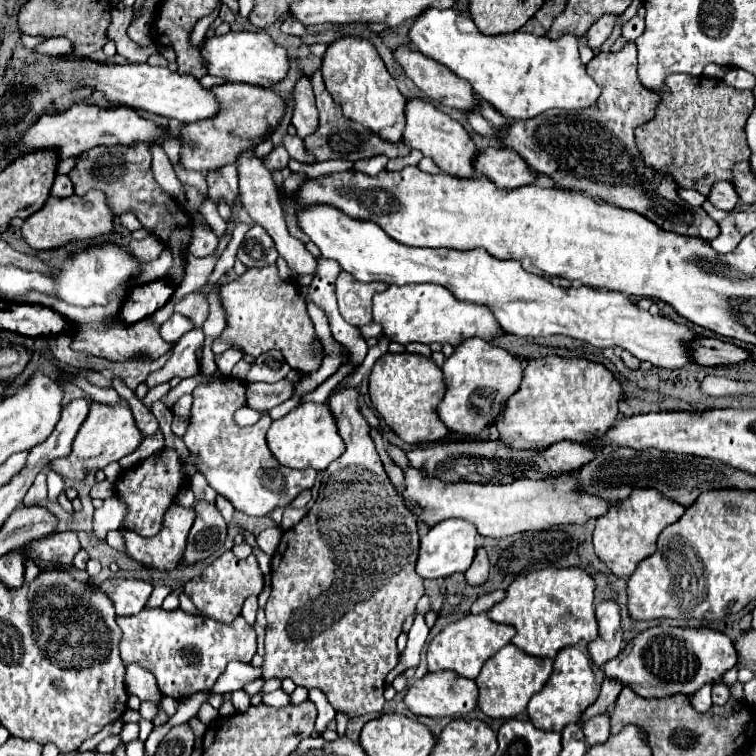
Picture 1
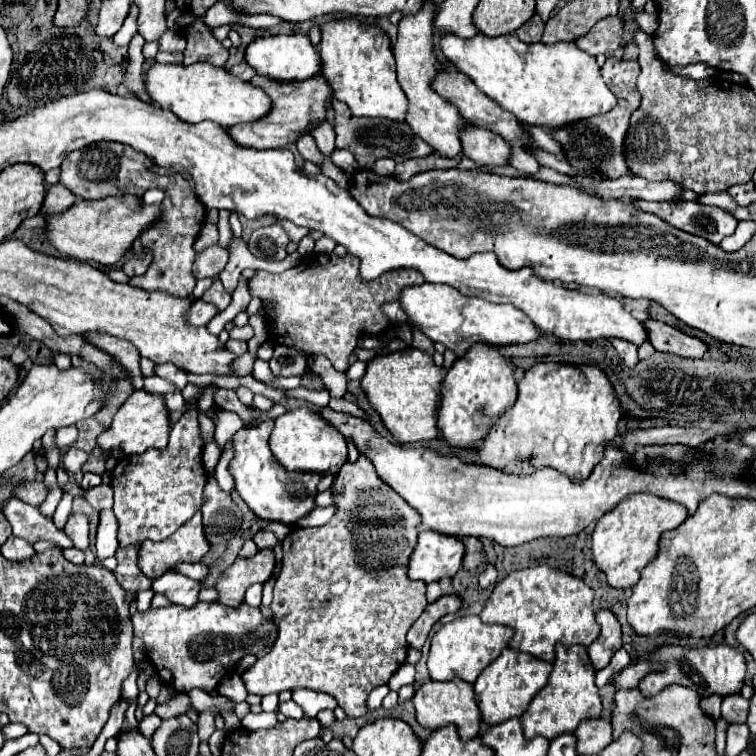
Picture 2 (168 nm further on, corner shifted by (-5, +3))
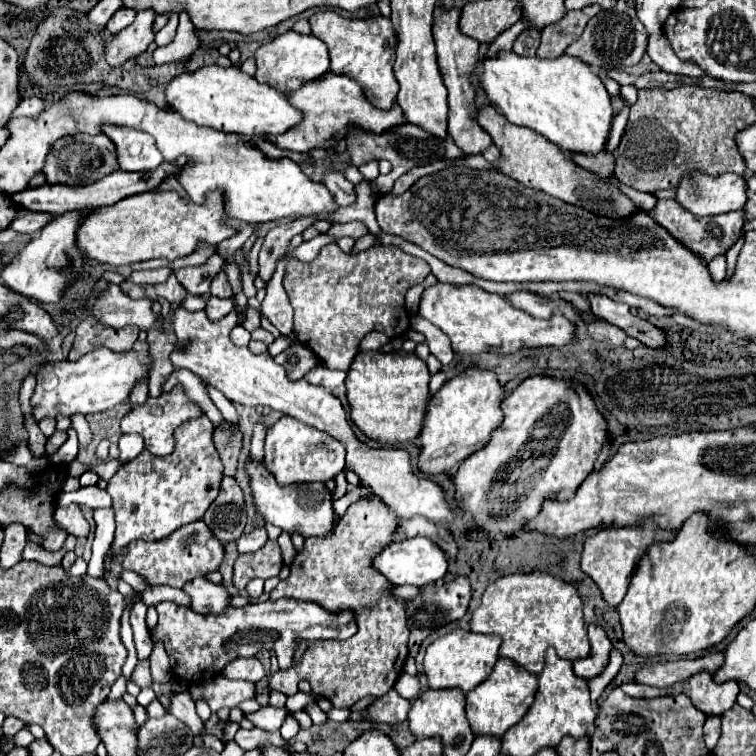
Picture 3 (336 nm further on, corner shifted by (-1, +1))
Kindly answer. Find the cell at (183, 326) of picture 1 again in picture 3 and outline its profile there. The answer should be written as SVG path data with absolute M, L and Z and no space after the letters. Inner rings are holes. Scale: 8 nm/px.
M211 296L211 298L207 300L207 308L205 308L209 320L221 320L221 318L227 316L231 310L233 310L233 298L223 300L223 298L217 298L217 296Z

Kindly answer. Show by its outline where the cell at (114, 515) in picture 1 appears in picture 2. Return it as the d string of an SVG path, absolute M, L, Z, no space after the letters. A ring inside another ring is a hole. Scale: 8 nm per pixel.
M101 510L95 546L97 546L99 558L109 558L115 554L119 542L117 542L117 518L113 510Z

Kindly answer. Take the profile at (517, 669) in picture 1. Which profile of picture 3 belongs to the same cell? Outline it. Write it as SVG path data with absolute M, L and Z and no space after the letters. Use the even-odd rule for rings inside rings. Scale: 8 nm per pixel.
M499 658L489 678L467 694L467 720L473 734L503 736L529 710L529 706L533 704L535 692L537 692L537 676L527 674L527 670L519 668L515 662L507 658Z

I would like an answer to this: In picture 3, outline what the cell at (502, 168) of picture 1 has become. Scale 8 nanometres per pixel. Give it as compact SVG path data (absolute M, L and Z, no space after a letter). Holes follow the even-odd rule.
M435 10L435 44L437 44L437 58L439 58L439 68L445 80L445 86L449 90L449 136L455 140L455 144L467 152L467 154L481 154L485 148L493 144L491 136L479 126L477 122L477 106L475 106L475 88L471 84L471 74L479 66L479 42L463 36L459 32L459 10Z

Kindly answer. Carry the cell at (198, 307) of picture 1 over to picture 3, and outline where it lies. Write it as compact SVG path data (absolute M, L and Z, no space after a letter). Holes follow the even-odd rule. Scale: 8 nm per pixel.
M223 270L215 276L215 280L213 280L213 284L211 284L211 294L213 294L213 296L219 296L219 298L231 298L231 296L233 296L231 284L227 282L227 276L225 276Z

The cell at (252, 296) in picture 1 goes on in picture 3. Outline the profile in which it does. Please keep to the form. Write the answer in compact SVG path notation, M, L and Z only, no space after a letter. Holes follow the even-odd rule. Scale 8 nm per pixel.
M333 242L323 246L313 262L299 262L287 256L283 287L295 310L295 334L301 344L313 348L327 368L349 370L367 332L379 330L395 338L409 330L405 292L421 284L429 272L431 268L425 260L383 244L375 244L365 252L345 254Z

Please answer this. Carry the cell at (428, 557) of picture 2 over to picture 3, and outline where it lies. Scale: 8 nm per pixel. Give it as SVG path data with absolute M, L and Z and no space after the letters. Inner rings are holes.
M405 538L401 542L391 542L383 552L379 552L379 556L373 558L373 568L383 574L393 586L399 586L399 584L411 584L411 586L417 586L417 588L423 588L427 584L433 584L437 580L441 580L447 572L447 558L443 554L443 550L433 544L431 540L427 538Z

